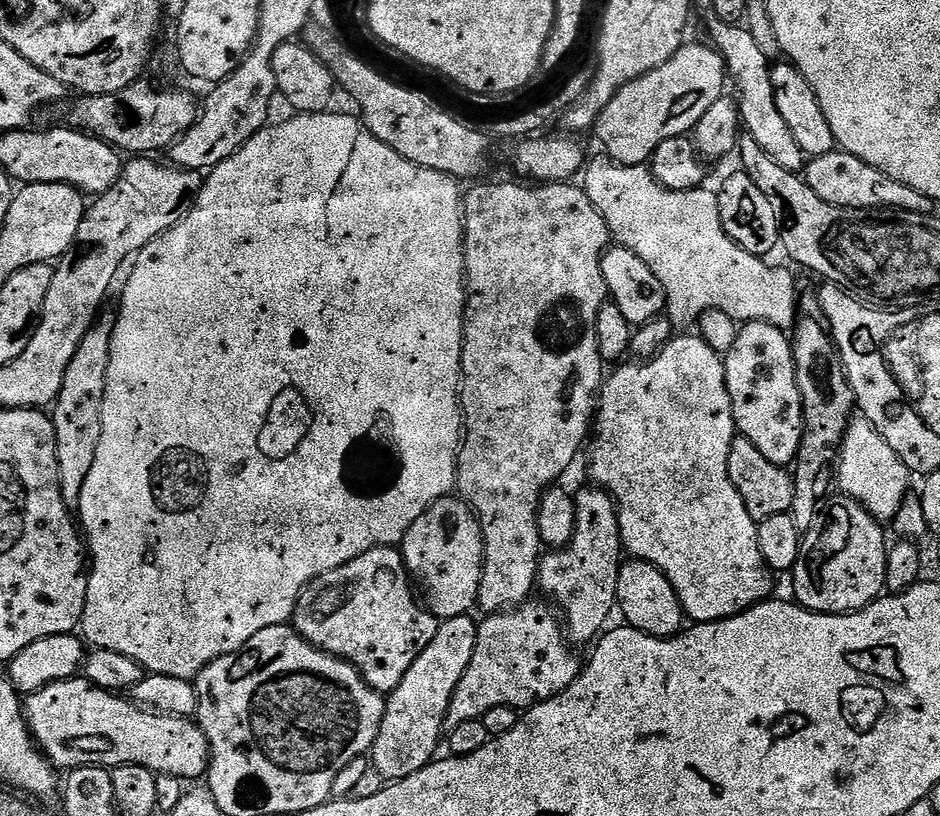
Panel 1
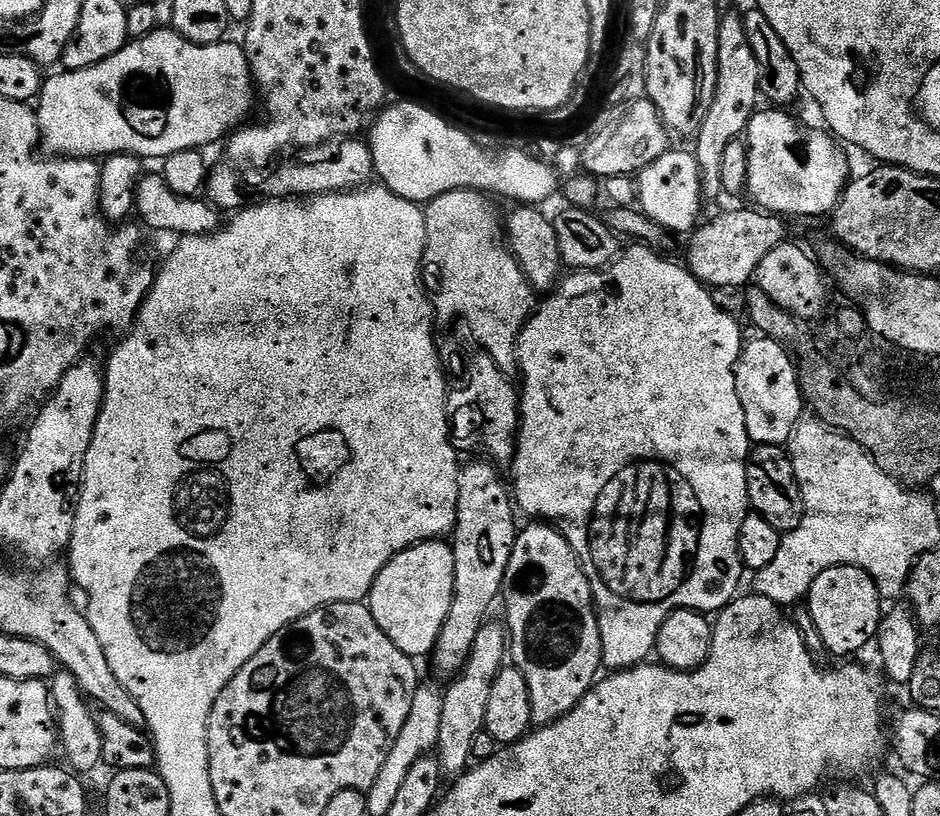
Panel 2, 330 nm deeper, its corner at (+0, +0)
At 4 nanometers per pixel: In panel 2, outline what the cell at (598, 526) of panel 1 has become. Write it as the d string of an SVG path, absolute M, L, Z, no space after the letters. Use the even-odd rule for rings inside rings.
M532 522L529 528L521 527L517 531L510 566L506 566L504 575L503 604L504 612L508 615L506 639L510 645L510 660L526 682L532 724L553 724L574 710L577 702L597 683L602 672L602 638L590 582L580 559L559 528L548 522Z

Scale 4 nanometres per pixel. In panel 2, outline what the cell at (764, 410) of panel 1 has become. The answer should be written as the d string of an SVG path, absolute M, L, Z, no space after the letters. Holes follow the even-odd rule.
M755 339L741 347L740 361L736 364L736 389L742 402L742 414L746 414L748 439L753 445L784 446L806 412L804 396L800 392L798 364L789 349L777 340Z

